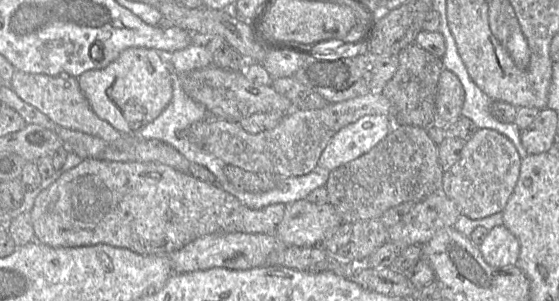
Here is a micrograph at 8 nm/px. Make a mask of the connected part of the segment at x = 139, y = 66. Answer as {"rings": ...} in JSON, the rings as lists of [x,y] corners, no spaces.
{"rings":[[[127,48],[104,69],[86,71],[77,80],[90,107],[100,119],[124,136],[138,135],[172,99],[172,80],[165,60],[168,55],[154,49]]]}

